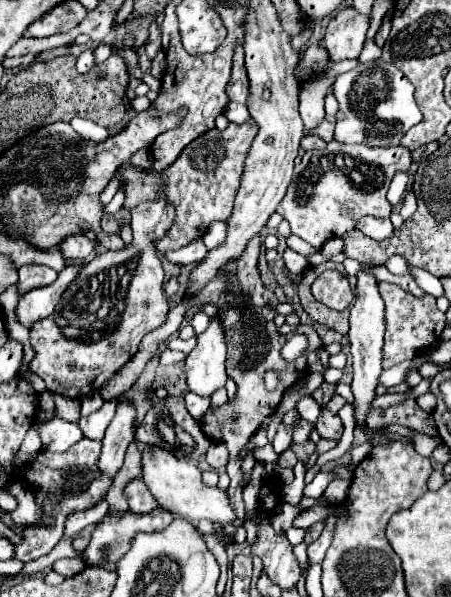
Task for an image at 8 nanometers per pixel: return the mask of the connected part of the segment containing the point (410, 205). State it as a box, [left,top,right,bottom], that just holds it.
[400,191,417,220]

